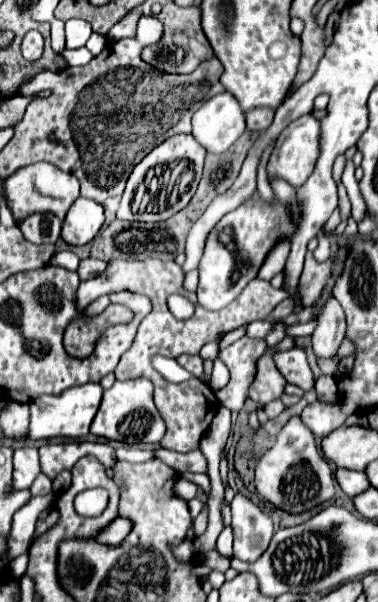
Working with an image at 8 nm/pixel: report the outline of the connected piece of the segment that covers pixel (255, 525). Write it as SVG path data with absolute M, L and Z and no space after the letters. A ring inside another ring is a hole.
M244 494L232 500L232 530L234 530L234 558L258 560L274 536L272 518Z

